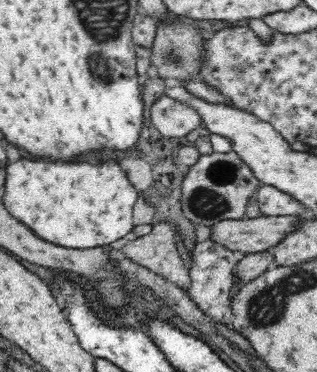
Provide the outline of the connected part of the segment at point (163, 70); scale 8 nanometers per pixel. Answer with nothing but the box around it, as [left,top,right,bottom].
[151,17,203,82]

